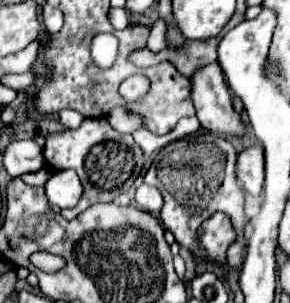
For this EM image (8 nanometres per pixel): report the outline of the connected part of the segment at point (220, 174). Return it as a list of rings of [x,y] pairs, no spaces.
[[[204,134],[198,140],[184,138],[162,148],[152,162],[152,168],[144,176],[144,182],[156,186],[164,198],[160,220],[176,236],[176,240],[194,254],[196,264],[202,262],[202,258],[198,256],[204,256],[196,242],[196,230],[200,222],[210,218],[216,210],[226,212],[232,218],[232,224],[238,232],[238,240],[228,250],[228,264],[232,268],[238,268],[244,260],[246,250],[244,226],[248,224],[248,218],[244,214],[244,194],[234,176],[234,164],[236,164],[234,146],[220,136]]]

